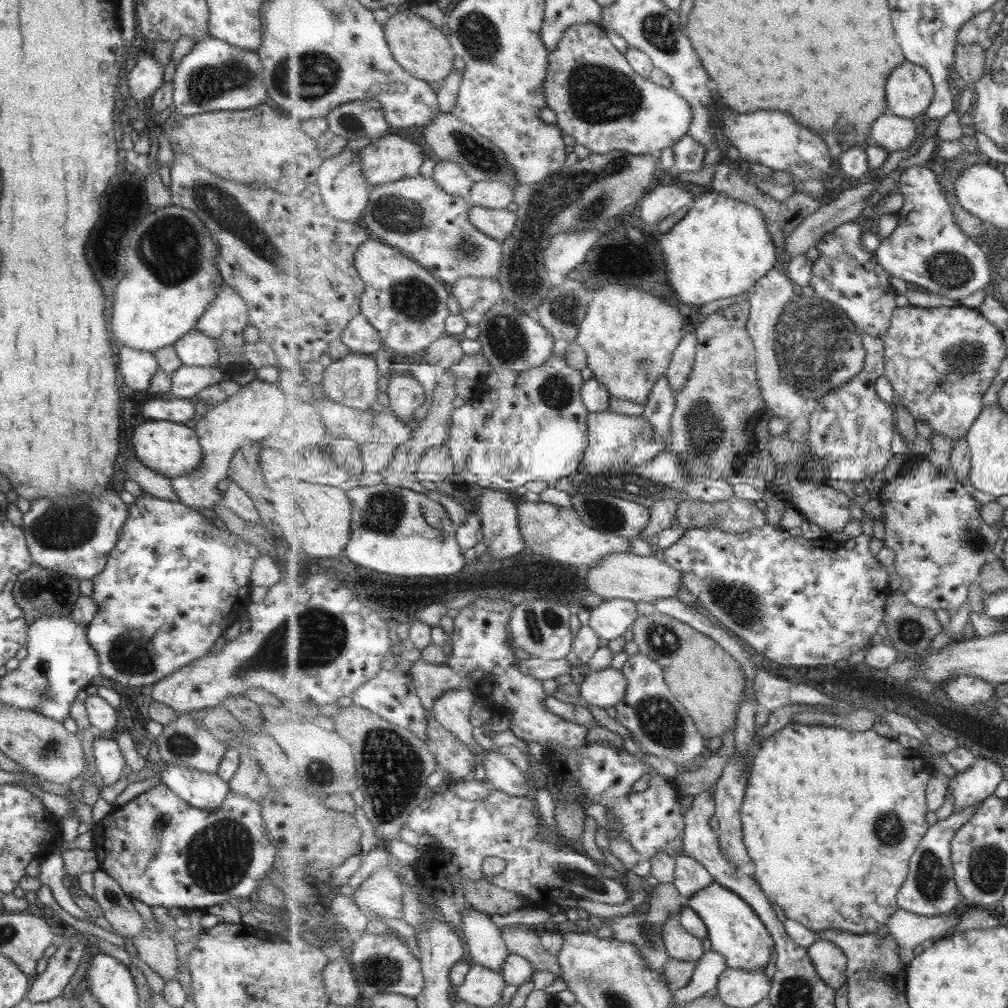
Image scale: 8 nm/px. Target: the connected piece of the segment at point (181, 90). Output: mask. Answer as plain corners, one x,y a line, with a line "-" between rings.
212,37
193,44
190,52
174,68
171,82
173,108
185,116
211,111
245,110
259,102
268,102
262,83
261,63
256,53

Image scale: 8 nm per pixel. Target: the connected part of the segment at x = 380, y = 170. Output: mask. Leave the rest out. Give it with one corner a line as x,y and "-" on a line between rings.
391,132
370,142
359,154
371,188
419,176
427,157
424,147

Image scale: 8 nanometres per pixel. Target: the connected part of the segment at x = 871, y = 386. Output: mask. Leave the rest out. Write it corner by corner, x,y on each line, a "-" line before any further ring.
857,330
867,350
866,366
843,387
829,390
823,398
812,400
808,440
829,470
831,479
869,484
880,481
885,466
893,458
891,444
895,438
896,412
893,412
892,404
881,400
875,391
877,378
885,374
885,340

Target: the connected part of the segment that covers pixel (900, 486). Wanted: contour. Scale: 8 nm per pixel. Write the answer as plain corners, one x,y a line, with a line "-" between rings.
918,457
911,458
893,480
883,483
883,489
878,494
884,512
883,541
895,554
894,568
902,579
899,591
913,604
933,610
964,606
969,598
969,586
980,580
982,568
992,559
1000,526
983,521
981,502
975,500
971,493
951,471
939,474
939,468

